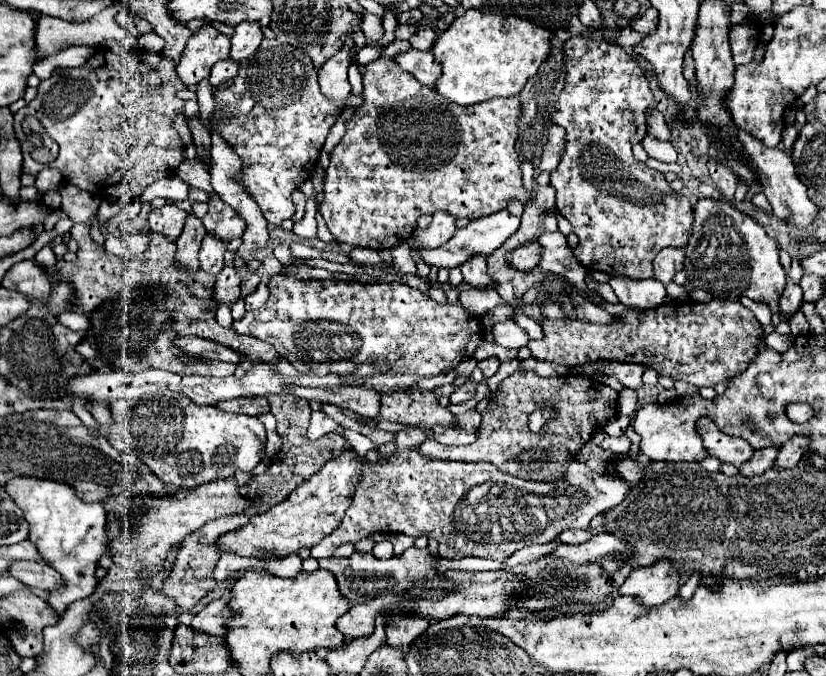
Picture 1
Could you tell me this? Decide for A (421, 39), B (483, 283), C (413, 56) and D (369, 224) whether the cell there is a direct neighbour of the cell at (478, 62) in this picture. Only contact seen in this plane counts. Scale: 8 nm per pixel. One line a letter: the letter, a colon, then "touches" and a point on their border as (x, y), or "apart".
A: touches (435, 40)
B: apart
C: touches (440, 64)
D: touches (474, 103)

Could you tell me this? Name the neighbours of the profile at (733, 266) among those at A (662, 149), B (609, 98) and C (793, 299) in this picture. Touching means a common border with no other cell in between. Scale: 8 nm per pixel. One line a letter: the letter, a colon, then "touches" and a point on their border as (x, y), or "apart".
A: apart
B: touches (691, 228)
C: touches (780, 295)

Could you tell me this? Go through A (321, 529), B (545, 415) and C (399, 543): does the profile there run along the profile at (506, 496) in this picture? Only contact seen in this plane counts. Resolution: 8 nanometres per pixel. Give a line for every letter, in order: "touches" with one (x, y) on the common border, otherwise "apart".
A: touches (345, 510)
B: apart
C: touches (401, 534)

